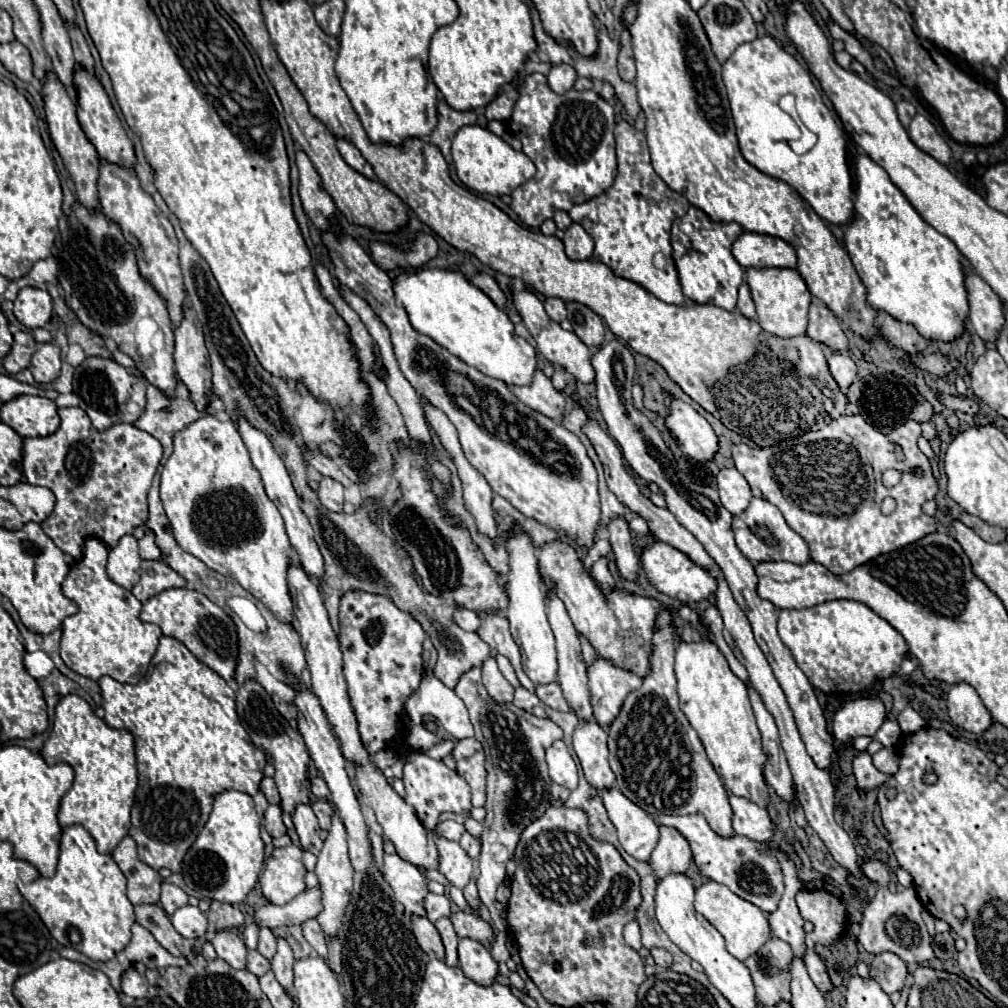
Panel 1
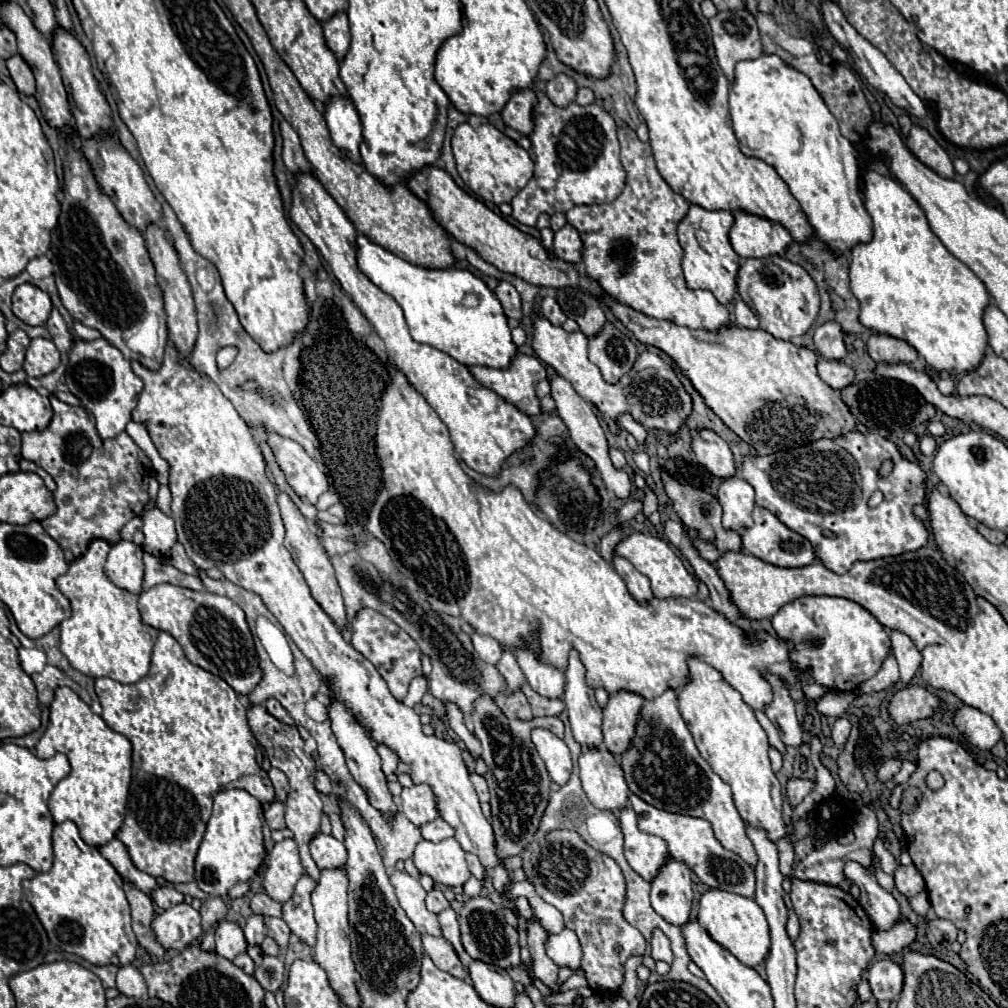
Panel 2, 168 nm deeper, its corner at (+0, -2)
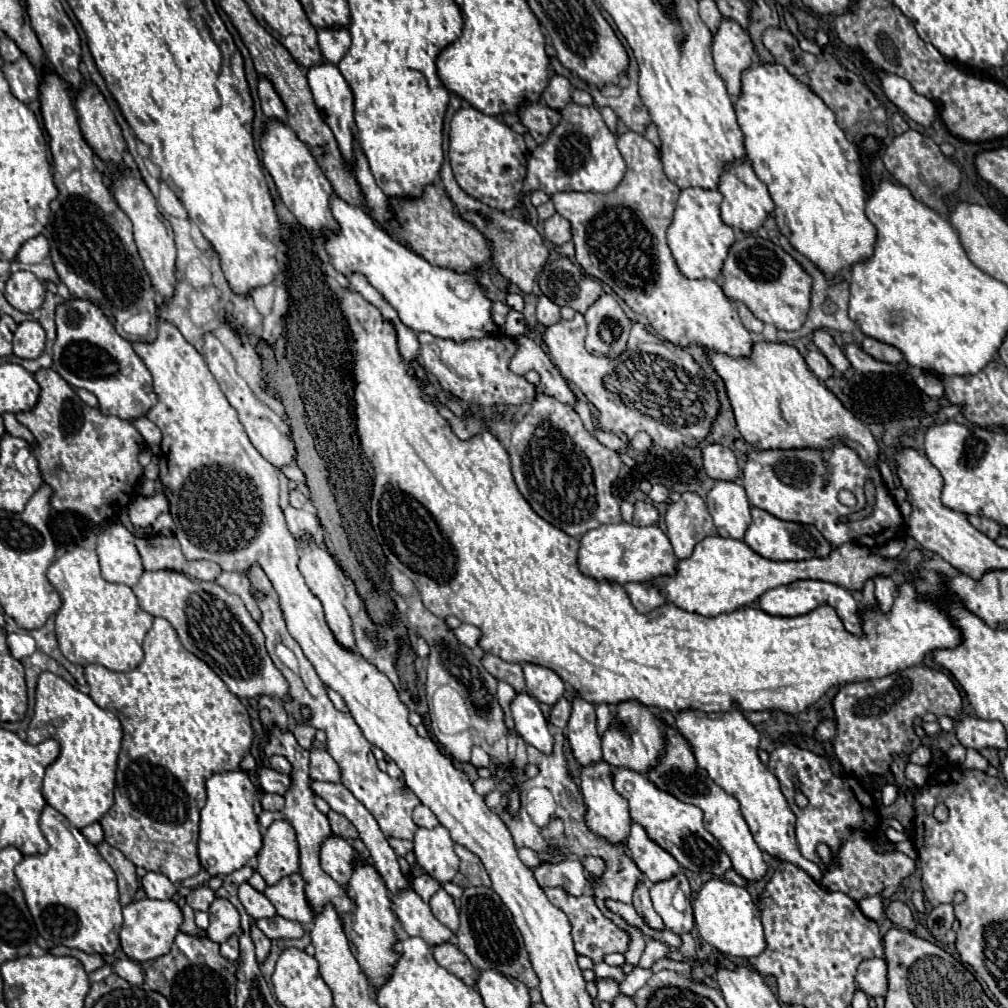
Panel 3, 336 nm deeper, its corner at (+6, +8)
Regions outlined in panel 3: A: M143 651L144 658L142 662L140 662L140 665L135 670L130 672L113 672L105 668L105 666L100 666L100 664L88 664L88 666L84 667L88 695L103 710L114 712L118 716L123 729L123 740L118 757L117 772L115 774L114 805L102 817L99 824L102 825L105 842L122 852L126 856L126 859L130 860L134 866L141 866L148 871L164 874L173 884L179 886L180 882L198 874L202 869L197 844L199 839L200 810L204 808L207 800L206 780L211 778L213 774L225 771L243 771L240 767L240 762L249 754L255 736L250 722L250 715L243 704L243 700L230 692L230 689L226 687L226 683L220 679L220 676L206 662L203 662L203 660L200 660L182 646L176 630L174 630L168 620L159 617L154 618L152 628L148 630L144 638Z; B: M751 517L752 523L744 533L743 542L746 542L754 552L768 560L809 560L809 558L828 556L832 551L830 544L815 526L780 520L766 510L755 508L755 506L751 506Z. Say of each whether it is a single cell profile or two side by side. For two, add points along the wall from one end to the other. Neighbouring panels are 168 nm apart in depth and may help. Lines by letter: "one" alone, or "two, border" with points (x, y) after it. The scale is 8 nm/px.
A: one
B: one

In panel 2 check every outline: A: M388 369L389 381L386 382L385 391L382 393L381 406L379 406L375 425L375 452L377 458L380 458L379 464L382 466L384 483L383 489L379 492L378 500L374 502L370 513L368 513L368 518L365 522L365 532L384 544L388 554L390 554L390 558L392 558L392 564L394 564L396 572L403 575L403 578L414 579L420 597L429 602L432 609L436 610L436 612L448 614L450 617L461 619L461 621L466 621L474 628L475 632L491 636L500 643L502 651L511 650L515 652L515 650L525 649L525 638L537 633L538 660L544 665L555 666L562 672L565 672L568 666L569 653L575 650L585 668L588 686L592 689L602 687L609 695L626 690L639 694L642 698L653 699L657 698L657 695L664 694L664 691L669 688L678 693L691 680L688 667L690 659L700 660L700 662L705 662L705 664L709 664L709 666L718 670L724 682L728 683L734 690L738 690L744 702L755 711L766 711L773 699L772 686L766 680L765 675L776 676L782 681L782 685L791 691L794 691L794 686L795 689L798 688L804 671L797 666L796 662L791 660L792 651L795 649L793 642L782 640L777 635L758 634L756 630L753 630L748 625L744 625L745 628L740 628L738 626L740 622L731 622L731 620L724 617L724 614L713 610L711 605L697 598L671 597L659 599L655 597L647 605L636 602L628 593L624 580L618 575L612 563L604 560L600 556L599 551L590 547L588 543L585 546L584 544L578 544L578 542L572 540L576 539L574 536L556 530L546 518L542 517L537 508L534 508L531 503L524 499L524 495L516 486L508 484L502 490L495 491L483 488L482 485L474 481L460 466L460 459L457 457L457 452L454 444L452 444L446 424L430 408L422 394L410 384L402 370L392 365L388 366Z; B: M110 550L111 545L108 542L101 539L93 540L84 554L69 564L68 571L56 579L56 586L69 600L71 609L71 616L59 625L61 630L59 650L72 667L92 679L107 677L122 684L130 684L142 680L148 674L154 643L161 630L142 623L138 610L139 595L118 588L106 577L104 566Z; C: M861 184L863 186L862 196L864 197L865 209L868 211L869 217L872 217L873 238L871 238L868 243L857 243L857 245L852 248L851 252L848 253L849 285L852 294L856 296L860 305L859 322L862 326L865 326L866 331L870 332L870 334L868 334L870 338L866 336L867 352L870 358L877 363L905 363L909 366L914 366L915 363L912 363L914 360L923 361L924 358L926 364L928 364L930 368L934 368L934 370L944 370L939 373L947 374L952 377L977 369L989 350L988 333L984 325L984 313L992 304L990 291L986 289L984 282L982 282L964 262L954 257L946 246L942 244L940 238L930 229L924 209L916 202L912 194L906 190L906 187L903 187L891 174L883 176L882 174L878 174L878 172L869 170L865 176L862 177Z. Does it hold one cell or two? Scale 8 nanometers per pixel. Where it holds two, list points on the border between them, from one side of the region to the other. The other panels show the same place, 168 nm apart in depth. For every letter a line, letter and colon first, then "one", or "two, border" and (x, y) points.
A: one
B: one
C: two, border (870, 332), (883, 333), (903, 339), (917, 353), (920, 359)

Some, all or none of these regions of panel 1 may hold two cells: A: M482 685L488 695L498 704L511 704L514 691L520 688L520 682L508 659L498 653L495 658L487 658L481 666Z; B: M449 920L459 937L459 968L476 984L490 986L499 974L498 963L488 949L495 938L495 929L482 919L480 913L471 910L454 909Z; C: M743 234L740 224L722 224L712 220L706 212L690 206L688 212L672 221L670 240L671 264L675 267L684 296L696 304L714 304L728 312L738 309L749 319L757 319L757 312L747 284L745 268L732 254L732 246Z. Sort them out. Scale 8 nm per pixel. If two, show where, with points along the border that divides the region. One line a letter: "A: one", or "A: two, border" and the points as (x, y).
A: two, border (495, 658), (501, 675), (514, 689)
B: two, border (459, 939), (461, 937), (475, 939), (487, 948)
C: two, border (744, 278), (737, 287), (737, 308)

